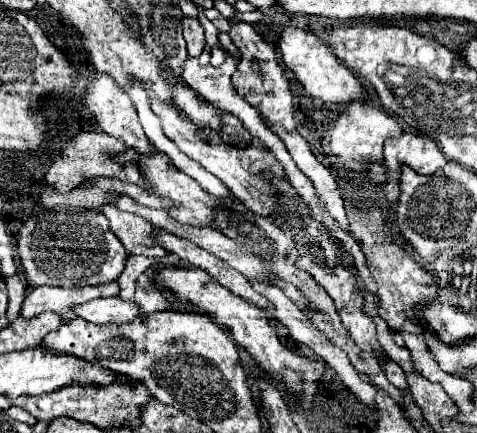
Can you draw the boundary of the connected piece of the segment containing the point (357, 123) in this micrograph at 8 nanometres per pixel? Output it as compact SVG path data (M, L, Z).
M351 103L343 109L331 129L331 153L343 161L343 165L357 173L367 173L371 163L383 161L383 143L389 137L401 137L403 129L395 117L389 117L371 103Z

